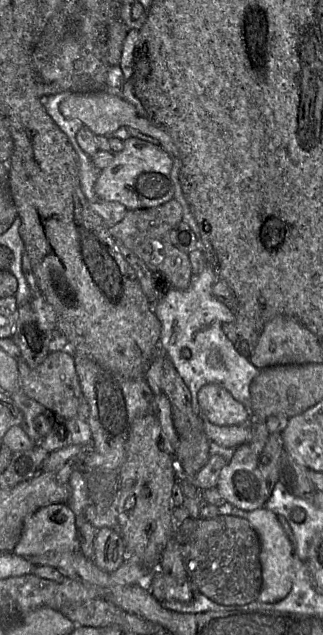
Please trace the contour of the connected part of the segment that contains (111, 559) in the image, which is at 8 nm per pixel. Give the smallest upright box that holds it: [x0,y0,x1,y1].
[94,527,125,573]

